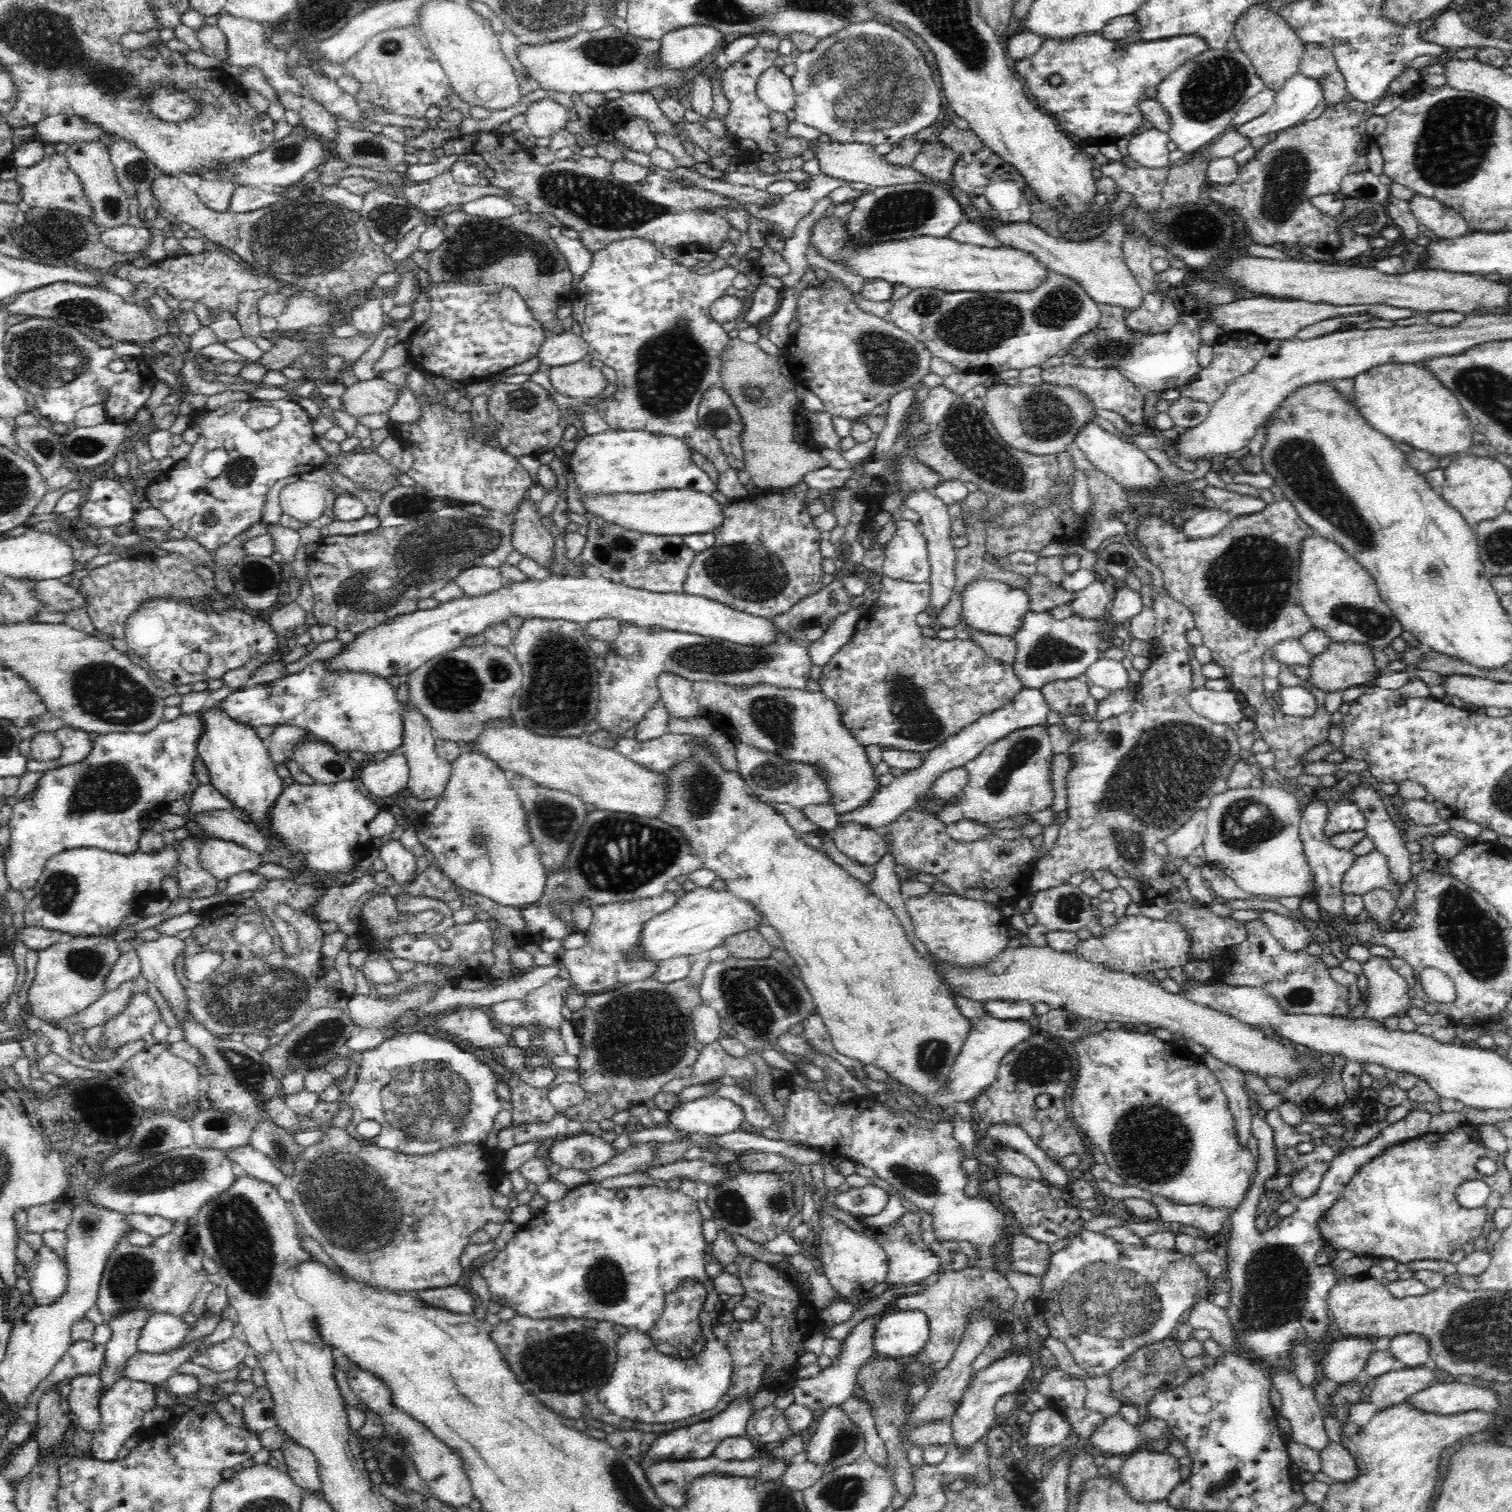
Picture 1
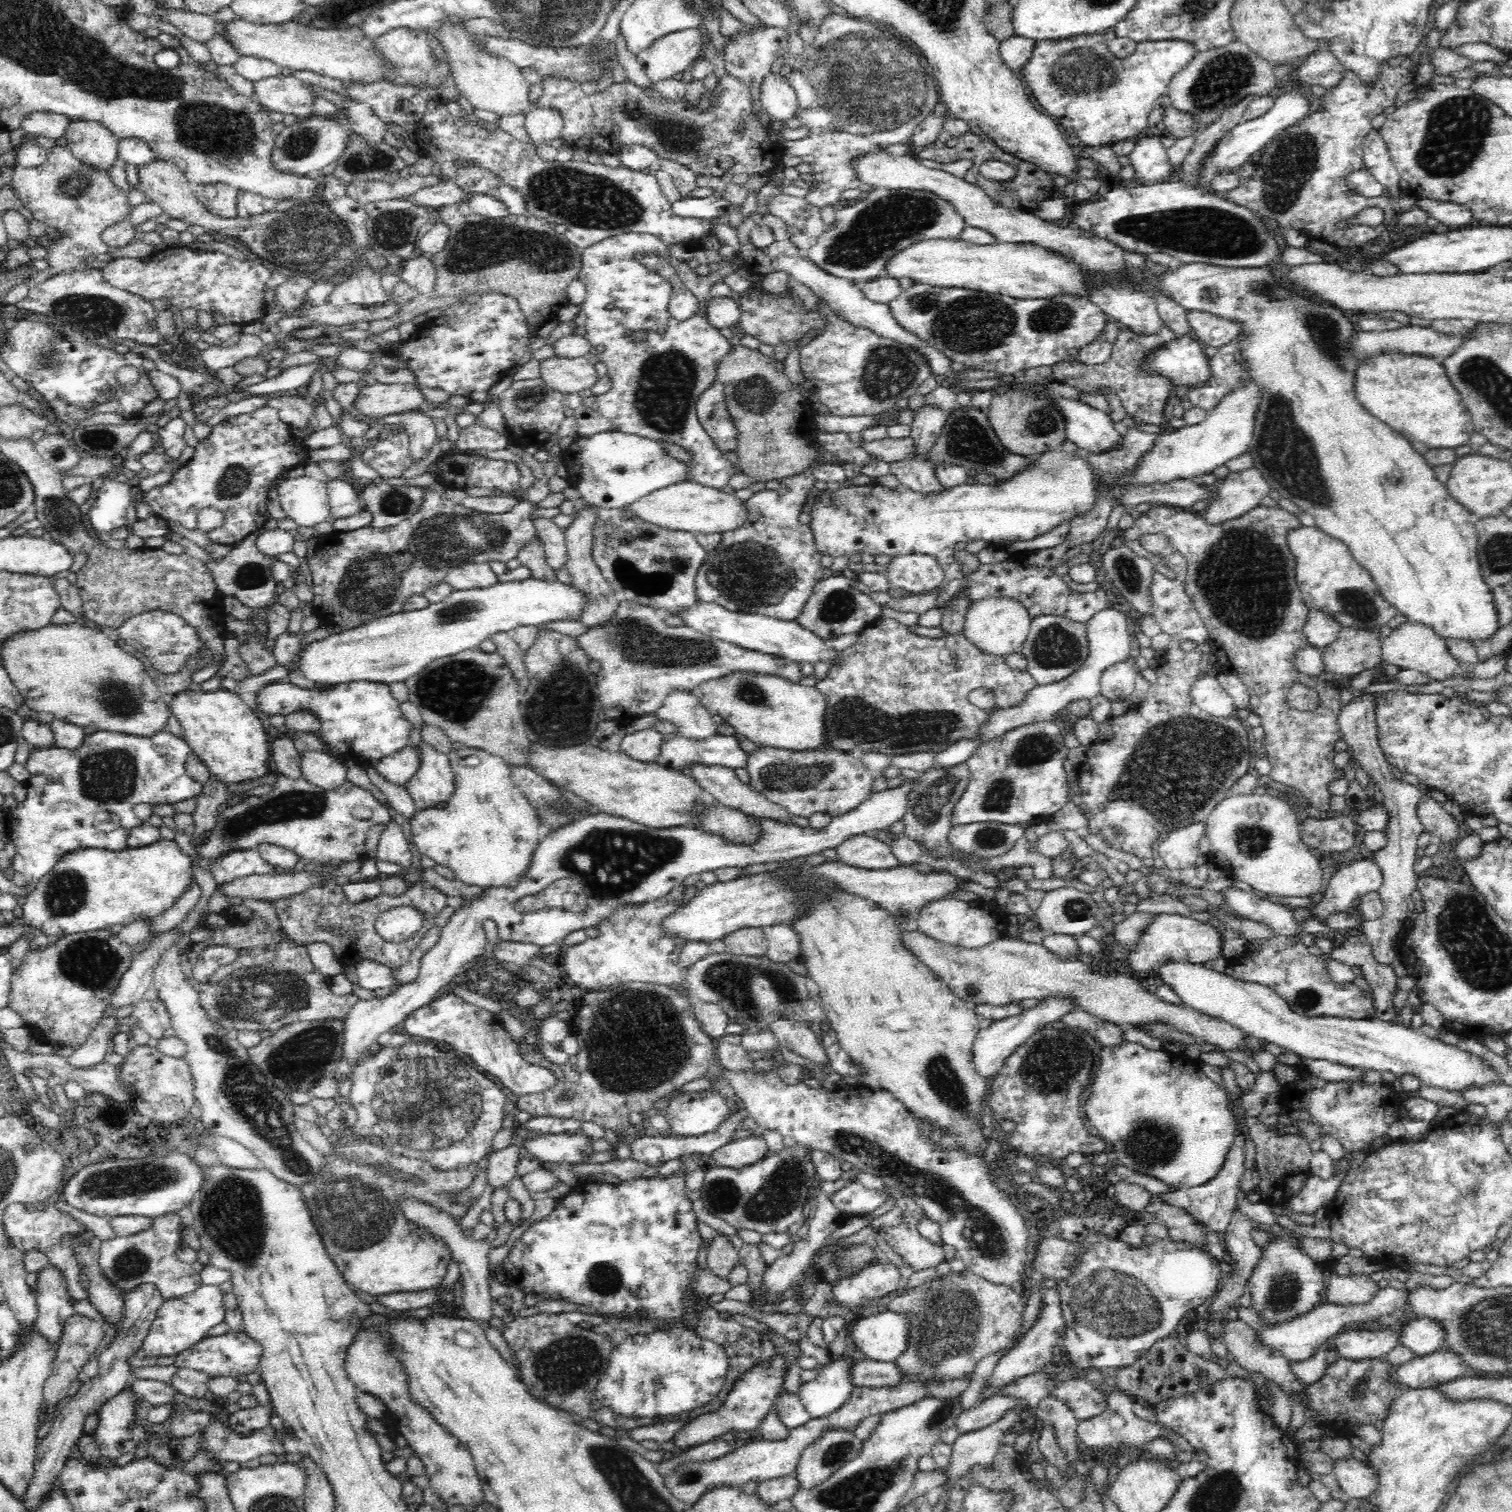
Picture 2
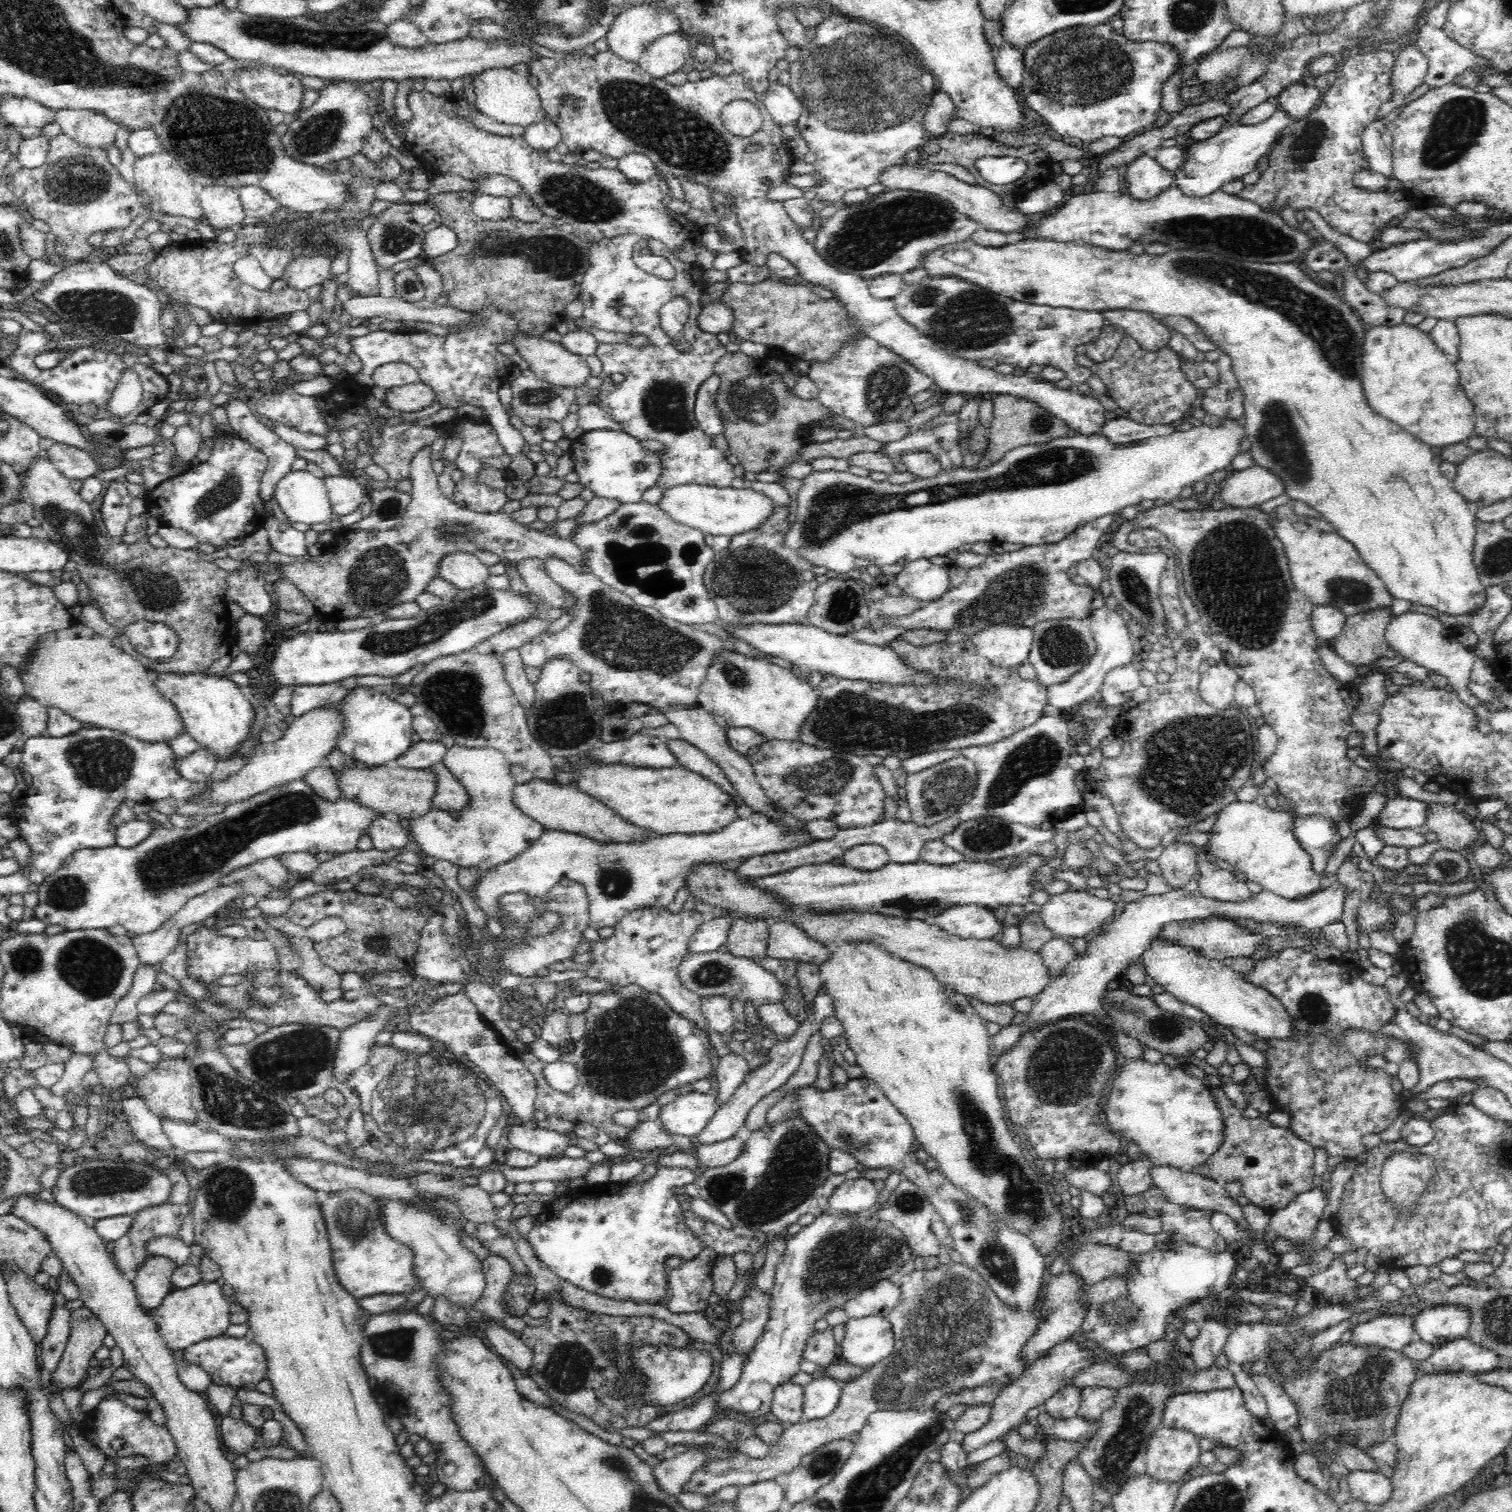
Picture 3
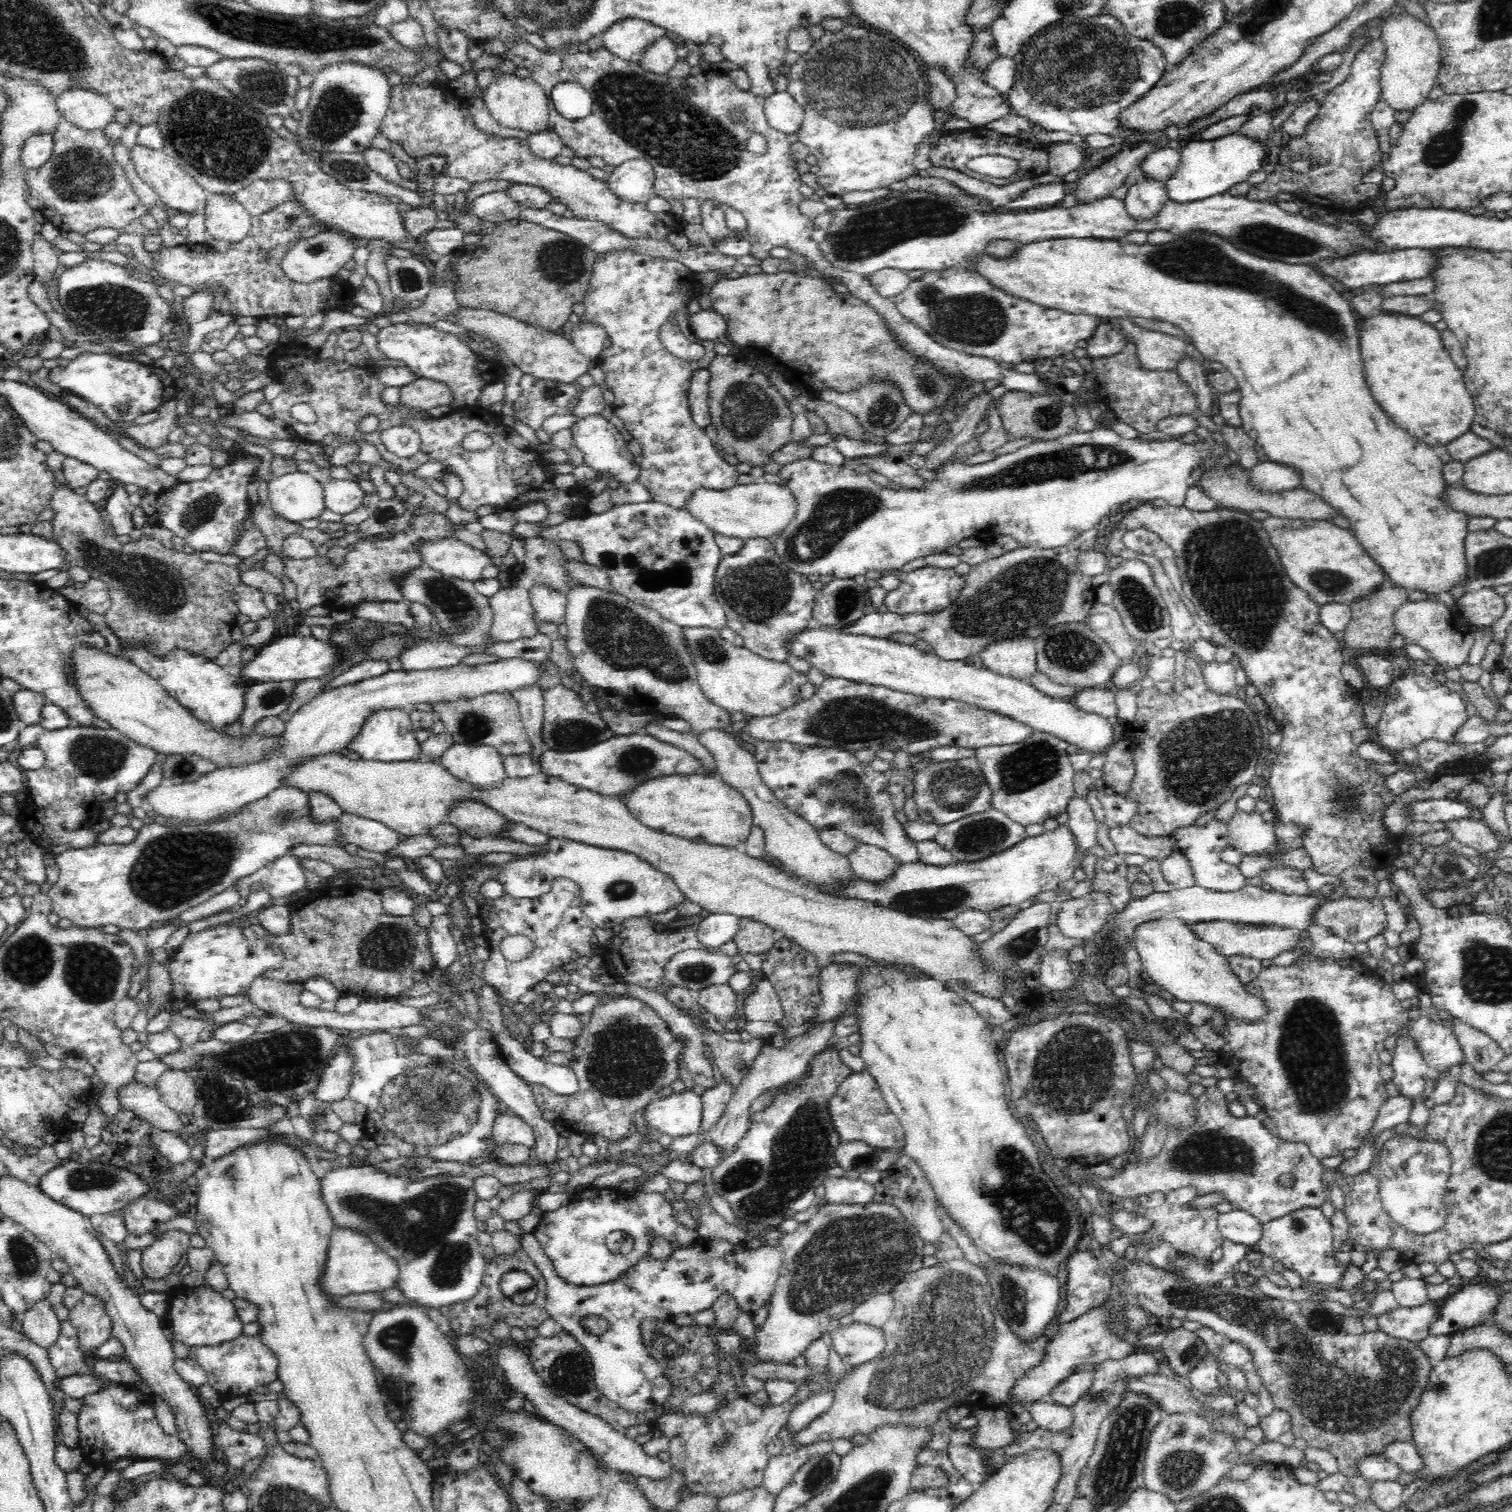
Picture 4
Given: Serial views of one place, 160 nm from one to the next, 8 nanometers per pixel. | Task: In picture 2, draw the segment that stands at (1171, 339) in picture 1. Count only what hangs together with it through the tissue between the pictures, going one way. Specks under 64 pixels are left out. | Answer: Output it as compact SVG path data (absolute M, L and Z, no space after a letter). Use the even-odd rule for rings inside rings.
M1108 318L1100 334L1090 344L1085 344L1078 350L1075 360L1088 365L1105 364L1110 360L1120 329L1120 324ZM1191 330L1174 337L1174 340L1165 342L1159 347L1153 348L1149 353L1145 354L1144 366L1140 371L1144 375L1150 377L1162 377L1168 379L1170 385L1195 387L1197 384L1204 383L1210 378L1210 366L1208 356L1204 351L1204 344L1200 339L1196 338Z

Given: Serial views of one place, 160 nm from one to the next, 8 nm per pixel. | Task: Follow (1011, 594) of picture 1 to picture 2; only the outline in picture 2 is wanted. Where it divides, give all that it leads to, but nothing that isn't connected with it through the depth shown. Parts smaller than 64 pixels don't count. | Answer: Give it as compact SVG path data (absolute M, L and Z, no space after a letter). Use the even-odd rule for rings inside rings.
M988 595L978 597L969 604L962 633L982 651L1002 657L1012 651L1020 652L1030 625L1030 613L1016 597Z

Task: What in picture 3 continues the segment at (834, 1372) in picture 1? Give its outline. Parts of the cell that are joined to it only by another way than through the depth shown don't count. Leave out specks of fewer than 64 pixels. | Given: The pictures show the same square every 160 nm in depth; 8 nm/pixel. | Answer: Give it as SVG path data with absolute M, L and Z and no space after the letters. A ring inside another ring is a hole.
M823 1374L803 1386L804 1420L828 1416L838 1406L842 1387L835 1378Z

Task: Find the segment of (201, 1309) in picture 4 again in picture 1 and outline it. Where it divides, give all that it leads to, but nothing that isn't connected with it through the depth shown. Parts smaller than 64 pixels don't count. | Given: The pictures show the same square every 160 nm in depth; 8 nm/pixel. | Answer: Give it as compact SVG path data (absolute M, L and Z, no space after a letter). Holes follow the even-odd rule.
M152 1314L140 1330L137 1350L152 1353L176 1350L192 1329L193 1325L178 1321L169 1314Z

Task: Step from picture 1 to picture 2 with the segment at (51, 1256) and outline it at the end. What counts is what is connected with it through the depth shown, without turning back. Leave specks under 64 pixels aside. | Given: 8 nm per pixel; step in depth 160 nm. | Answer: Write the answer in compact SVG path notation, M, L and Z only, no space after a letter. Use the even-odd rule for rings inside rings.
M48 1263L38 1272L38 1282L32 1289L37 1302L37 1330L48 1336L51 1342L58 1342L67 1318L75 1314L69 1303L66 1275Z

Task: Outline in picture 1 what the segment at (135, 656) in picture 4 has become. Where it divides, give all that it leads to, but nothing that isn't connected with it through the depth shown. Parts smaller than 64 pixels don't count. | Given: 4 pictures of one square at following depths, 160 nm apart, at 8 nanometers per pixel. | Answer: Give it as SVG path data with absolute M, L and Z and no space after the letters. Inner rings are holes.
M216 708L205 709L203 718L207 721L207 732L198 746L199 757L208 768L211 784L231 802L231 806L249 818L249 822L266 839L268 852L262 857L264 862L278 864L294 874L312 873L307 856L293 852L278 833L270 831L270 812L280 794L287 788L282 776L278 776L275 764L270 760L266 741L259 738L252 728L236 725L232 719Z

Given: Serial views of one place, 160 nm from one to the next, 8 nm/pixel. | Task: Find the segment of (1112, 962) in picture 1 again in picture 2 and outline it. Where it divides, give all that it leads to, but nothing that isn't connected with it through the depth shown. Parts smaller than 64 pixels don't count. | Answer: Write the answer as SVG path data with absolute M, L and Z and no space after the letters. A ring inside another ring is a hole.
M1158 913L1139 932L1135 945L1127 948L1124 966L1132 972L1152 973L1164 964L1203 964L1207 960L1223 962L1221 936L1215 928L1206 926L1192 917L1180 914Z

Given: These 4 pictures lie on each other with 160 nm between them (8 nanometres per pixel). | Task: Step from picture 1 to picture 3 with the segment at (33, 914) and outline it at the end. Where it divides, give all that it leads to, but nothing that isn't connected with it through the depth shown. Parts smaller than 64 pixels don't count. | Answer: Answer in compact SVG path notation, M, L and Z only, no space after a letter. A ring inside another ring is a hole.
M292 780L230 803L219 809L218 814L205 816L194 828L182 830L154 826L149 838L134 848L114 846L84 848L74 852L56 872L37 885L38 900L33 908L33 918L60 926L65 932L104 930L119 924L137 935L146 934L174 916L193 896L220 885L220 877L232 869L268 857L277 858L278 854L288 852L306 852L315 856L320 852L342 855L356 851L361 836L368 832L374 820L382 817L378 809L360 804L360 801L352 800L344 793L330 801L318 795L303 780Z

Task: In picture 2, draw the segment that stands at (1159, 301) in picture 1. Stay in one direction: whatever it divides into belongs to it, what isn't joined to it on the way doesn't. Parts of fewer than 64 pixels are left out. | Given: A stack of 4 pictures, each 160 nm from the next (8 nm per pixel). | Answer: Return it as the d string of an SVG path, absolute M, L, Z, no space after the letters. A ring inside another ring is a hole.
M1162 321L1157 331L1152 333L1137 333L1128 325L1120 325L1120 327L1110 360L1107 360L1105 364L1088 365L1079 361L1062 361L1052 366L1052 377L1055 382L1072 386L1077 392L1085 392L1090 396L1100 394L1100 388L1108 388L1110 392L1114 392L1120 398L1122 406L1131 418L1136 418L1148 426L1160 425L1164 420L1164 409L1174 386L1170 385L1168 379L1144 375L1140 368L1144 366L1143 358L1146 353L1165 342L1174 340L1176 333L1172 331L1172 327L1166 321Z

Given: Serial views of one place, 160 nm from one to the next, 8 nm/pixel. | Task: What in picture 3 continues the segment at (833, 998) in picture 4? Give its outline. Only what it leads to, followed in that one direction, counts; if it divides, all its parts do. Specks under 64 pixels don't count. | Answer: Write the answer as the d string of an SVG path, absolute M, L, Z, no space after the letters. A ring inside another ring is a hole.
M821 988L816 998L809 1003L809 1009L810 1013L804 1022L800 1024L798 1032L796 1032L792 1038L776 1041L776 1043L769 1048L768 1060L761 1065L756 1065L749 1071L742 1081L742 1084L739 1084L736 1090L729 1096L729 1099L720 1105L720 1108L716 1110L716 1114L712 1116L712 1120L709 1120L704 1130L694 1137L696 1144L716 1144L717 1142L724 1142L724 1140L728 1138L735 1137L740 1128L745 1126L746 1118L748 1114L750 1114L751 1108L754 1108L754 1105L758 1104L764 1096L768 1096L770 1092L784 1086L784 1084L796 1074L796 1070L798 1070L803 1057L803 1048L806 1046L808 1037L812 1032L819 1030L821 1020L826 1015L833 1015L832 1001L830 1001L830 997L826 995L824 988Z

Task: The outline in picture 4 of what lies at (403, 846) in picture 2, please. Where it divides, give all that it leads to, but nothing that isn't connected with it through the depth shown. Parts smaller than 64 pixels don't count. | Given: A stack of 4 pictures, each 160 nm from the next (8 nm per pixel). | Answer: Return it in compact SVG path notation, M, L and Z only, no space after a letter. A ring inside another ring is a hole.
M350 813L341 814L338 829L345 846L354 844L363 850L383 854L400 844L399 832L384 823Z

